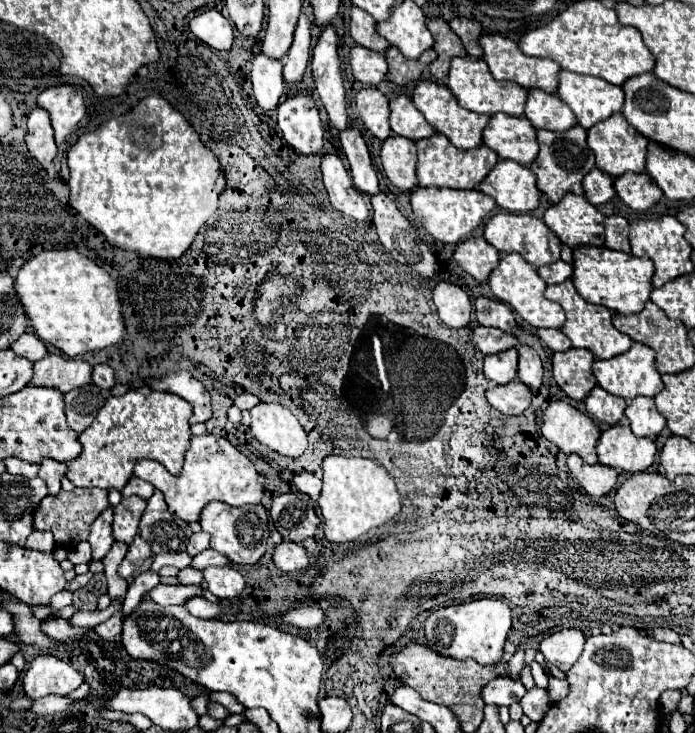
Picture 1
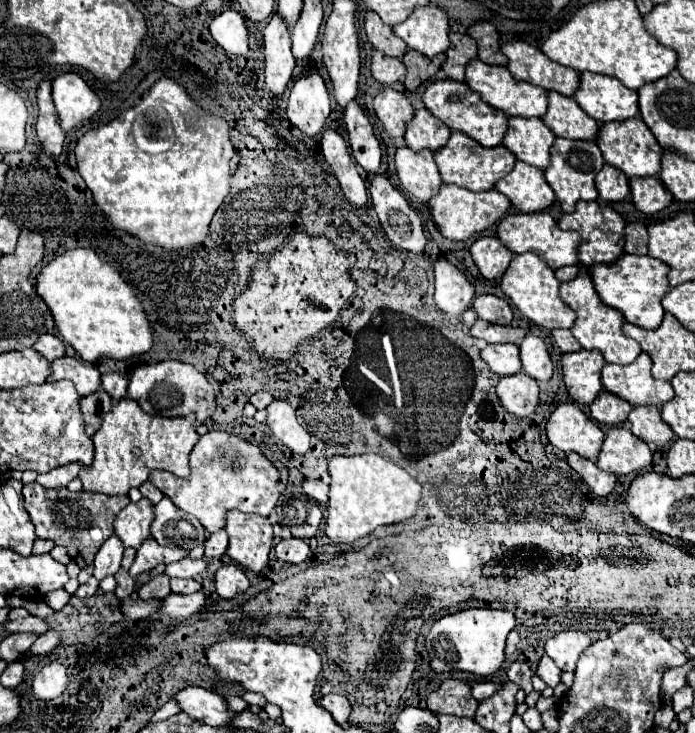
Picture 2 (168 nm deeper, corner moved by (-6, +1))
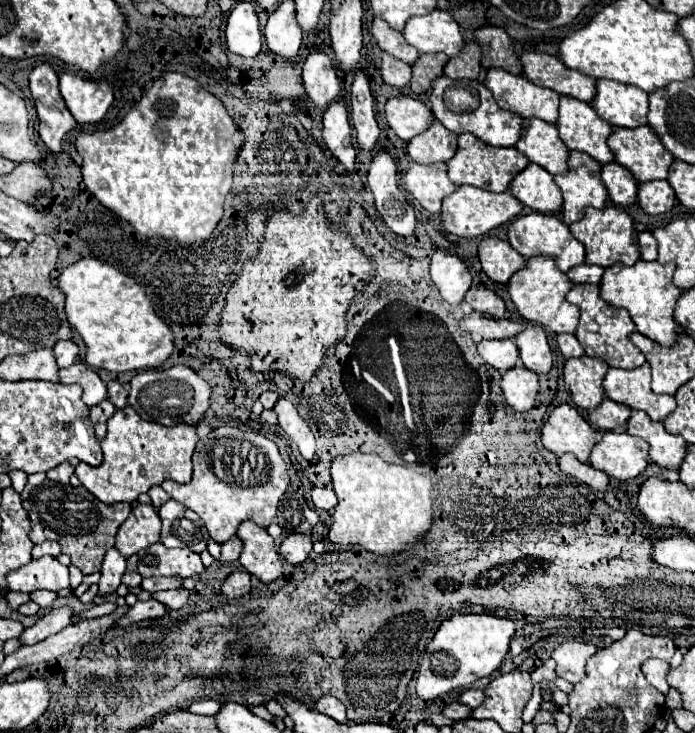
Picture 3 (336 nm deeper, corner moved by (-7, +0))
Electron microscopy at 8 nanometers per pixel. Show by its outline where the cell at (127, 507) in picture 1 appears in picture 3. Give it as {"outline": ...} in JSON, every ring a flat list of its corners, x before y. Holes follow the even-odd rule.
{"outline":[[134,504,130,516,120,524,116,548,132,556,160,540,160,516,152,504]]}

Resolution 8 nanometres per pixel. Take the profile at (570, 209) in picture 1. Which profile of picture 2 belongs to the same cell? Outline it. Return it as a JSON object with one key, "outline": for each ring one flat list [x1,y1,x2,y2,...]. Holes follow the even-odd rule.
{"outline":[[579,201,573,213,565,213,559,219,559,227,565,231,579,231,581,245,579,245,579,261,583,265,597,265,597,263,613,263,625,253,625,221,619,213,609,207,599,205,597,201]]}

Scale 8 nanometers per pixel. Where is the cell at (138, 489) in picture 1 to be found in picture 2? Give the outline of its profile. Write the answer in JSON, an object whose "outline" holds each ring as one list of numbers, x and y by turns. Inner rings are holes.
{"outline":[[145,481,145,483,143,483,139,489,141,489,143,497,147,497,147,499,149,499,153,505,155,505,155,503,159,503,159,501,163,499,163,493,161,493,161,491,159,491,159,489,157,489,157,487,151,483,151,481]]}

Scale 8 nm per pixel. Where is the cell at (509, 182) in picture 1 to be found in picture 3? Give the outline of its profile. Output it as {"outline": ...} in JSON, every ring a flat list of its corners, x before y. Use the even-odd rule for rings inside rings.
{"outline":[[528,164,520,174,516,174,508,190,534,212,556,212,562,206,562,194,552,174,536,164]]}

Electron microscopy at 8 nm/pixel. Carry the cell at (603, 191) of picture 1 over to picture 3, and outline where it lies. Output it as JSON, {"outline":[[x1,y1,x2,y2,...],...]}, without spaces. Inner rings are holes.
{"outline":[[616,162,604,164,602,166,602,182,614,204,618,204,618,206,634,204,638,184,636,184,634,176,628,170,624,170,624,166,620,166]]}

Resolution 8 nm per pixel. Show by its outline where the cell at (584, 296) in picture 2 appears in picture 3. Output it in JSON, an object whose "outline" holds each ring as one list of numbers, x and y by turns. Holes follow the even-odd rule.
{"outline":[[574,284,572,290,566,294,566,300,580,308,580,324,576,330,576,338,580,340,580,344,588,356,602,358,610,366,628,368,628,370,638,368,646,362,642,350,636,348,628,338,634,332,632,318,628,316,626,310,614,308,608,302,604,302,600,298,600,288,596,284]]}

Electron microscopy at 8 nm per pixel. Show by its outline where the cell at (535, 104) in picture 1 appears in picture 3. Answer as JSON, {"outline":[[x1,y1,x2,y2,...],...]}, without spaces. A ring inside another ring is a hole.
{"outline":[[560,96,560,116,556,120,556,128,568,148,582,150,600,164,614,160,614,154,606,144,612,126,602,122,590,104]]}

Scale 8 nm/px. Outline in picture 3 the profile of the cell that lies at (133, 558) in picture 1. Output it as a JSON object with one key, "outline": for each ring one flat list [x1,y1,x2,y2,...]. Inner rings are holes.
{"outline":[[156,542,146,550,138,552,138,572,142,578,150,576,172,576,182,574,182,578,196,576,204,570,200,554,188,548,166,548,164,544]]}

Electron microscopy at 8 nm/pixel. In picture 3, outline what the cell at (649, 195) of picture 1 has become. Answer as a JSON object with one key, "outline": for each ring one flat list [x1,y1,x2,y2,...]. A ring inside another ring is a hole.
{"outline":[[652,180,638,186,638,204,646,214,664,214,676,202,676,194,666,180]]}

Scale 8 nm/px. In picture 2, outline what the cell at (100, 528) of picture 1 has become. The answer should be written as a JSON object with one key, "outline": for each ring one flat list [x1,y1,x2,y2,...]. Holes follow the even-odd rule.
{"outline":[[113,535,113,537,109,537,103,545,101,545,101,549,99,549,99,553,95,555,95,577,97,577,97,581,101,581,101,579,105,579,107,575,115,575,117,571,119,571,119,567,121,567,121,559,123,559,123,543,119,541,119,537,117,535]]}

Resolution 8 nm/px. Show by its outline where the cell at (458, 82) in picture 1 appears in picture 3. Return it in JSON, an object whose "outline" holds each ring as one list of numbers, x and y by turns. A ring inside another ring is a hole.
{"outline":[[484,70,482,76,482,84,488,86,500,108,522,118,556,122,560,96,554,90,534,86,524,76,514,76,506,70]]}

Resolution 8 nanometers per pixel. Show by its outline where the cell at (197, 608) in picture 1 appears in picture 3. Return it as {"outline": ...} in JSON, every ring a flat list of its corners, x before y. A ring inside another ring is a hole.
{"outline":[[154,598,148,602,136,602,128,614,118,622,118,626,128,626,134,622,142,622,142,620,152,620,152,618,162,618,166,616,170,610,168,606,164,606,162,602,156,602]]}

